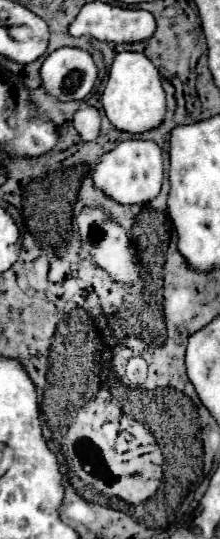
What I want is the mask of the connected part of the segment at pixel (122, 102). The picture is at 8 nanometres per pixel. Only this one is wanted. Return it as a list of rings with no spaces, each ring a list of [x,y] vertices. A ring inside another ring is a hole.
[[[118,53],[108,75],[106,89],[102,93],[102,105],[106,111],[106,117],[110,123],[128,133],[140,133],[148,131],[150,127],[156,127],[166,113],[166,96],[165,92],[160,89],[160,75],[158,69],[152,65],[152,61],[142,55],[142,53]],[[152,93],[162,93],[162,97],[152,97]],[[144,125],[144,129],[140,129]]]

